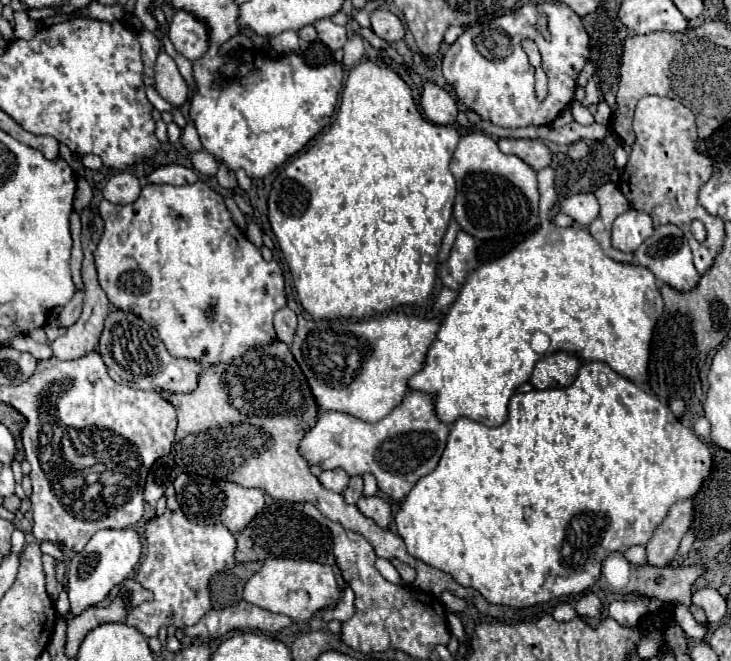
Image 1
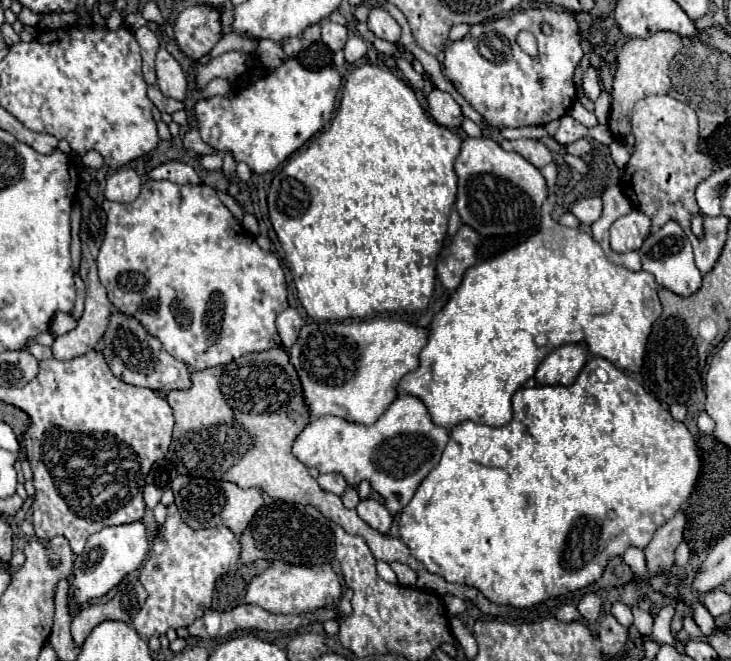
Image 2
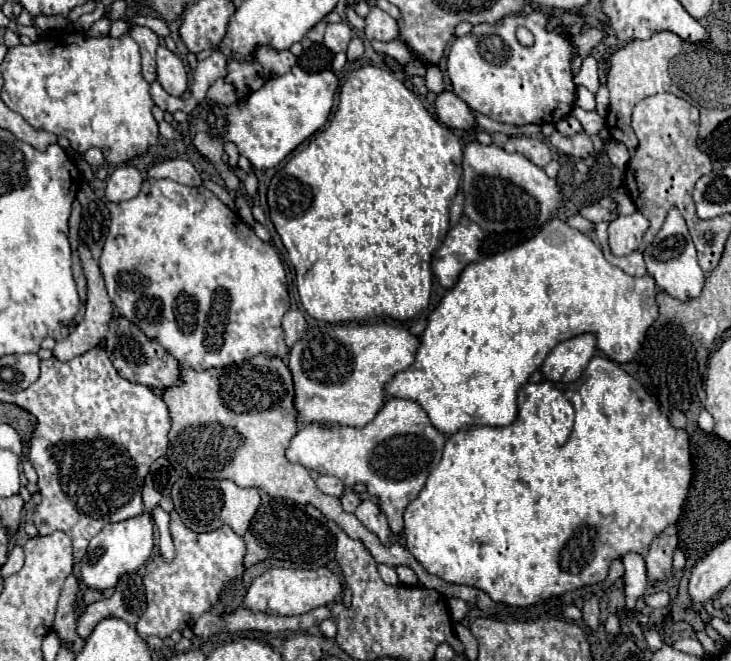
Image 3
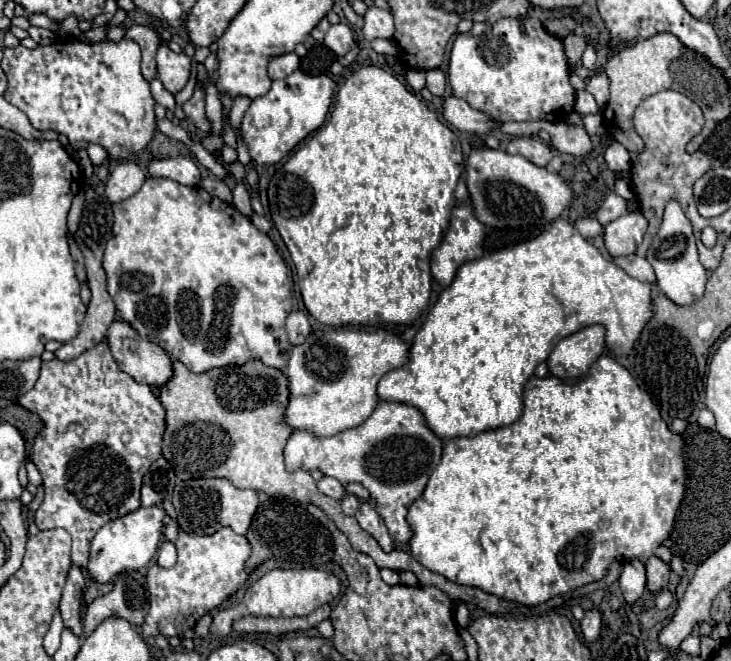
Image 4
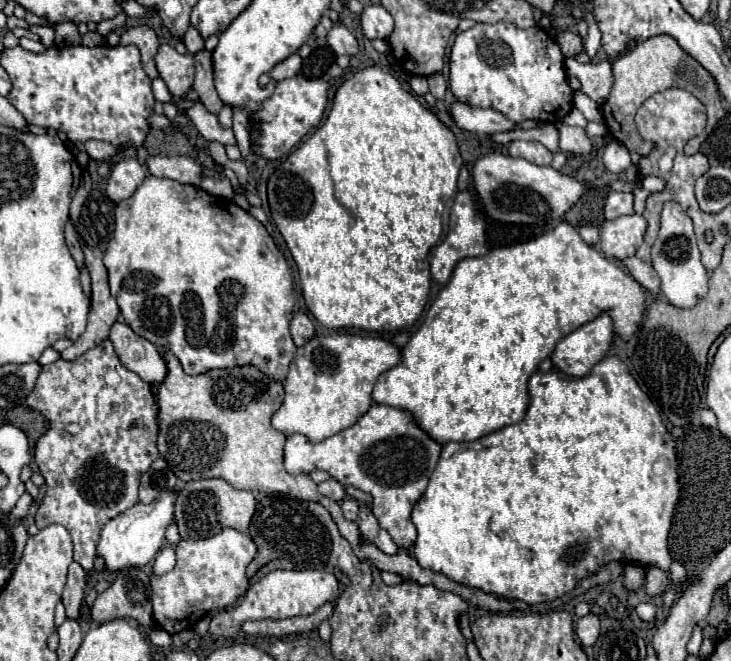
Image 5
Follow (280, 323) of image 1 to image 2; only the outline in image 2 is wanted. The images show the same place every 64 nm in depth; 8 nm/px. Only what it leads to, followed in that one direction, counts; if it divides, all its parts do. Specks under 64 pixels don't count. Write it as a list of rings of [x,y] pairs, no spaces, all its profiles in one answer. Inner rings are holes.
[[[286,308],[284,312],[278,314],[276,328],[278,328],[278,334],[280,334],[282,346],[290,348],[296,342],[296,336],[298,336],[302,324],[304,324],[304,320],[300,318],[300,314],[294,308]]]

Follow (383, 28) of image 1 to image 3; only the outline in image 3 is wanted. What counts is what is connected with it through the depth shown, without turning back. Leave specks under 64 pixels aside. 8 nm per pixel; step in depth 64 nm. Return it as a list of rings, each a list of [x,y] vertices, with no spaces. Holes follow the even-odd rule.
[[[380,8],[370,10],[370,14],[366,16],[366,30],[364,32],[366,32],[368,40],[382,40],[382,42],[392,42],[400,36],[398,22]]]

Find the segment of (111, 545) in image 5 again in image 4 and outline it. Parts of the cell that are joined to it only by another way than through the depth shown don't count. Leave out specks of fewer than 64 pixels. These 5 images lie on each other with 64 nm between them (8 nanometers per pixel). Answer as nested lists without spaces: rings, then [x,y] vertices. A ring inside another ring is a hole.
[[[160,506],[140,508],[138,512],[132,512],[128,516],[122,516],[122,518],[116,518],[104,524],[90,544],[90,558],[86,566],[86,572],[90,574],[90,578],[98,584],[108,584],[124,570],[138,570],[138,568],[148,566],[162,538],[162,516],[164,514],[166,512]]]

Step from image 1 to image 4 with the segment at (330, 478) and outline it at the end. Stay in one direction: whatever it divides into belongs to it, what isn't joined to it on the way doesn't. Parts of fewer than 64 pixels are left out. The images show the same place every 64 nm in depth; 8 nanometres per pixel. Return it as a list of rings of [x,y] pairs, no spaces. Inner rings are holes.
[[[324,476],[324,478],[318,482],[318,490],[320,490],[322,494],[330,496],[330,498],[336,498],[336,500],[340,500],[340,498],[346,494],[344,486],[342,486],[336,478],[330,478],[330,476]]]

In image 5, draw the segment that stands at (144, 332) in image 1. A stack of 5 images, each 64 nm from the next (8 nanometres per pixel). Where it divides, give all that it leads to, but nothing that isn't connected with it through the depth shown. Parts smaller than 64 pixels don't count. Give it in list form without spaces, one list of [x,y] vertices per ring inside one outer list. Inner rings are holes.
[[[114,322],[110,330],[110,342],[114,344],[114,350],[124,368],[138,374],[148,384],[164,382],[168,366],[158,346],[136,336],[136,332],[132,332],[132,328],[128,328],[124,322]]]

